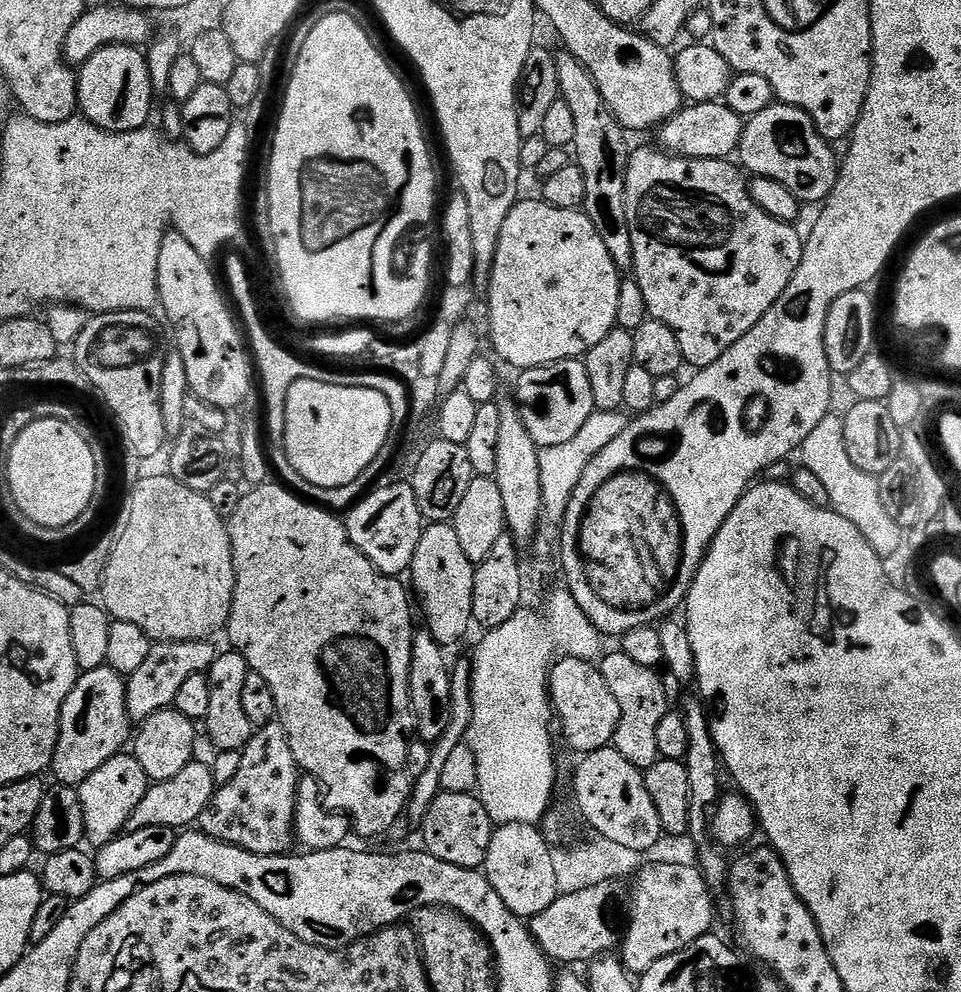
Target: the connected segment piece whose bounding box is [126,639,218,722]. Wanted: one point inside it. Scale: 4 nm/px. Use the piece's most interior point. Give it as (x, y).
(155, 685)

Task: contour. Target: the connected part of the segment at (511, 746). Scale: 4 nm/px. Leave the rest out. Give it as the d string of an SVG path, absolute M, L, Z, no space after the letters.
M560 586L560 589L557 590L556 588L548 593L542 610L532 611L528 608L521 607L520 611L514 614L514 618L510 618L510 622L502 622L502 626L487 629L483 635L484 637L481 638L480 645L476 648L476 653L470 656L472 666L472 717L470 718L470 730L466 737L466 743L472 748L474 758L477 759L478 778L475 791L479 795L482 806L486 806L486 814L490 814L493 825L539 825L553 807L552 791L556 788L556 748L552 745L554 709L550 699L550 669L558 656L556 648L561 648L561 653L563 653L564 656L573 656L579 660L596 662L605 655L606 647L604 648L604 643L606 643L606 637L603 632L596 629L594 622L590 622L590 618L586 618L586 614L582 614L582 606L578 606L578 602L574 602L571 592L564 586Z

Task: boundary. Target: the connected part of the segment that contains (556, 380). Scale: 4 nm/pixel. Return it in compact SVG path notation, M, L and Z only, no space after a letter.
M580 358L559 360L541 368L523 369L514 393L522 422L526 430L530 430L530 438L534 438L539 449L570 442L570 438L574 438L574 434L586 426L586 418L596 411L594 390L590 390L590 374L586 374L586 366Z

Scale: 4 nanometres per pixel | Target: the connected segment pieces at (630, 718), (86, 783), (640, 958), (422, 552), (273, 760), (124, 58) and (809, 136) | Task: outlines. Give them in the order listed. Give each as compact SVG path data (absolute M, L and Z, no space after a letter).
M619 650L609 651L599 661L598 667L602 678L610 686L610 694L618 698L620 714L619 730L615 734L612 746L635 768L647 771L659 759L657 754L658 724L670 710L668 696L660 678L660 672L654 668L641 666L638 662L626 658L626 654Z
M121 754L110 758L110 762L98 766L98 770L90 774L90 778L86 778L78 785L87 843L92 843L92 846L109 844L121 835L127 829L130 814L138 810L138 802L142 802L149 787L149 778L135 755Z
M648 864L636 876L636 889L631 889L632 921L627 921L622 936L622 959L625 968L633 974L642 974L662 958L690 947L694 941L709 935L712 928L712 892L699 867L688 864Z
M432 522L429 523L419 540L418 549L414 554L414 562L411 563L408 574L412 576L411 587L414 591L415 599L418 601L418 608L424 611L426 630L440 643L441 646L456 644L468 632L468 627L473 627L473 592L475 565L472 564L463 553L462 545L459 543L458 534L455 533L451 523Z
M278 722L255 729L250 742L242 749L242 766L234 774L231 782L219 785L210 798L206 810L202 810L198 821L199 831L205 832L218 842L238 846L250 854L259 856L282 856L293 851L294 829L296 826L296 788L300 785L301 771L296 767L296 759L290 750L290 738Z
M111 44L94 54L79 69L77 98L83 119L107 132L133 132L148 128L154 93L150 82L148 57L129 44Z
M781 102L747 117L740 139L738 157L753 177L779 182L801 205L820 206L827 201L838 171L838 157L829 140L819 133L810 114Z

